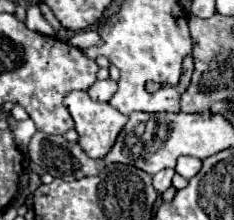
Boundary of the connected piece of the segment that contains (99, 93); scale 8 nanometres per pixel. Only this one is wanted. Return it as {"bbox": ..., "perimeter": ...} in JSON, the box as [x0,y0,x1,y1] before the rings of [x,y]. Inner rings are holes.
{"bbox":[88,79,118,101],"perimeter":[[[112,79],[96,81],[96,83],[88,89],[88,95],[90,95],[90,99],[94,99],[94,101],[110,101],[112,95],[116,93],[116,89],[118,89],[118,85],[116,85],[116,81],[112,81]]]}

